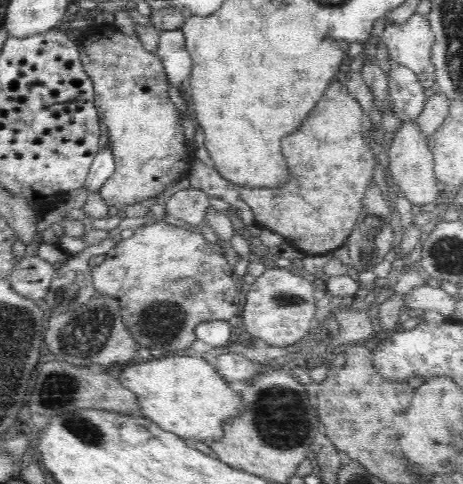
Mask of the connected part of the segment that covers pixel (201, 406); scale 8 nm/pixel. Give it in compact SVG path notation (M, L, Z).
M165 355L147 359L125 368L117 380L135 393L141 406L140 415L183 439L206 443L221 440L223 423L242 415L239 395L227 387L214 365L199 355Z

